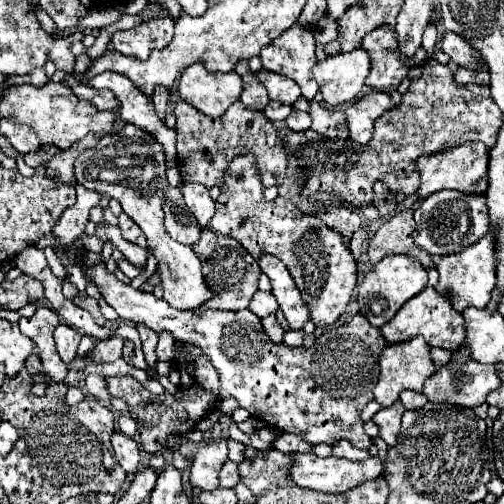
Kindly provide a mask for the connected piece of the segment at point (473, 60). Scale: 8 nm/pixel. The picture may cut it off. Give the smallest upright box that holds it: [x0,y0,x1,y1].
[442,31,478,68]

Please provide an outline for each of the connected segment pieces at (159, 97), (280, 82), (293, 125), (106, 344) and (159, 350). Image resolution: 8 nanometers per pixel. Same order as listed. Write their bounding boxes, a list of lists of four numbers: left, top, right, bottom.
[[152,88,170,118],[256,70,300,104],[286,110,310,132],[88,336,124,364],[156,334,174,362]]

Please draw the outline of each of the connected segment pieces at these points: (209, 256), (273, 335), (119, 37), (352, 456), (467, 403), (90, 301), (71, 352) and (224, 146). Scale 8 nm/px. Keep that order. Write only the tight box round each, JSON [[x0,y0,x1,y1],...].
[[192,228,260,310],[260,316,284,342],[112,4,174,60],[332,440,370,460],[422,350,500,408],[74,296,106,326],[54,324,82,364],[174,100,288,188]]

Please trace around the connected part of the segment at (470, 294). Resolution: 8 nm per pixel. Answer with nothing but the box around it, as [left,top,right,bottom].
[432,232,496,312]

